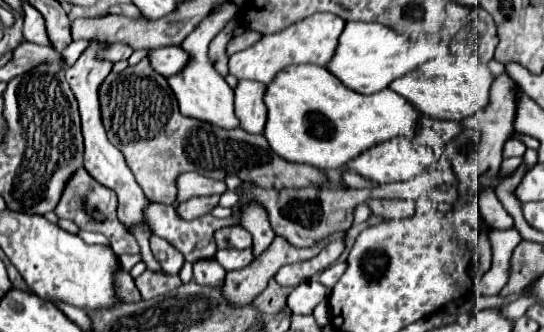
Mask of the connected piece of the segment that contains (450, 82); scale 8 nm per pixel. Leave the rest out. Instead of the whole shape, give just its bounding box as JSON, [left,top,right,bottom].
[390,56,494,122]

